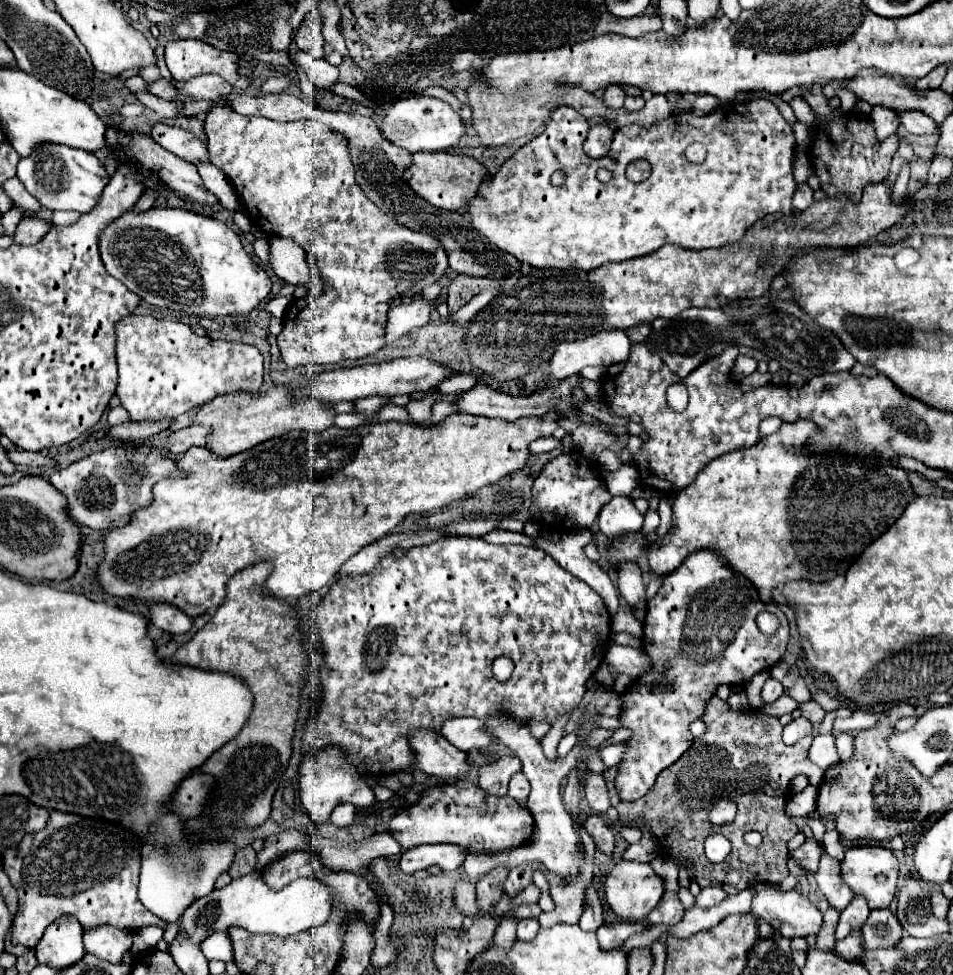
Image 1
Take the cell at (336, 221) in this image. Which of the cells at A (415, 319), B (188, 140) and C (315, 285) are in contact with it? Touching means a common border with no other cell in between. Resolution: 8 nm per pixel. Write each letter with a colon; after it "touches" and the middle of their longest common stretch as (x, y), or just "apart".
A: touches (385, 325)
B: touches (207, 150)
C: touches (290, 239)

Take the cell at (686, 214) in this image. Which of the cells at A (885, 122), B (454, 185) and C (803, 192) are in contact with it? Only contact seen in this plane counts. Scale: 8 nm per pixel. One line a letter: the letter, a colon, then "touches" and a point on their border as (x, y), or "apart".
A: apart
B: touches (476, 190)
C: touches (792, 198)

